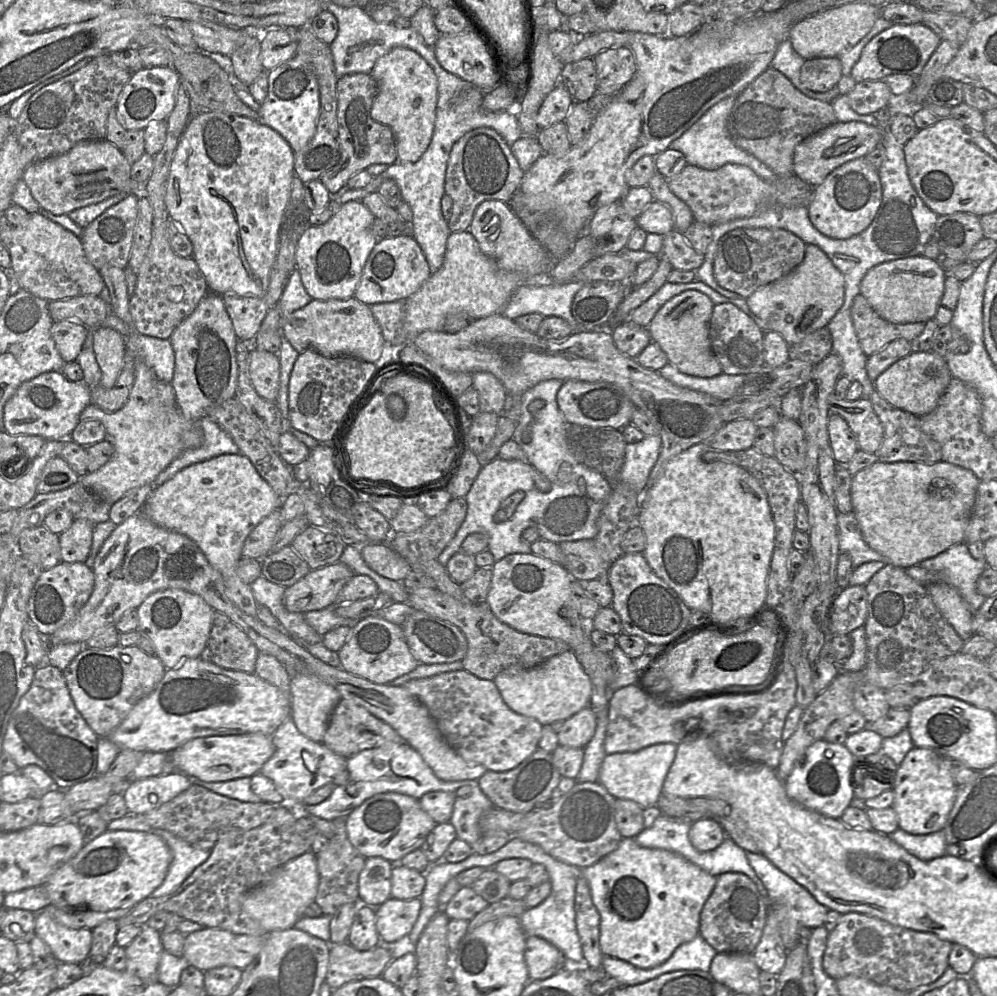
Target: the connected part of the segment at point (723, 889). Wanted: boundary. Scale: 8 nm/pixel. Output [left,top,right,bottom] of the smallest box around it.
[699,872,768,954]

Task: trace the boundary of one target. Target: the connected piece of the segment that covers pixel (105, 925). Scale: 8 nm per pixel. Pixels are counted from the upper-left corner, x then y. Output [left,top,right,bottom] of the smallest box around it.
[79,920,119,976]

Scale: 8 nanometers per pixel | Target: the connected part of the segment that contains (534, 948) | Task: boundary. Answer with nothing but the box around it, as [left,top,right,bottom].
[524,936,571,980]

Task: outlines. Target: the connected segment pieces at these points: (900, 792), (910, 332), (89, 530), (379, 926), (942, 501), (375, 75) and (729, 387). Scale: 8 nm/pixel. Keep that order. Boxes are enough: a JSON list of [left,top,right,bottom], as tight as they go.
[[892,747,958,835],[851,294,926,358],[59,519,94,563],[376,898,421,943],[852,461,979,570],[370,47,438,163],[659,363,747,401]]

